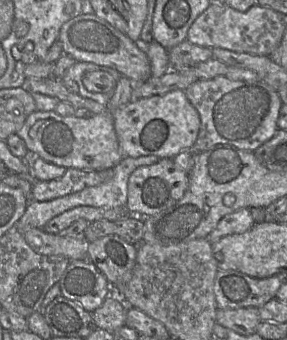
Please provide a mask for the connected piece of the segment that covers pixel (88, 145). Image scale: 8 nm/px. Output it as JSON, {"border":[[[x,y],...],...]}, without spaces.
{"border":[[[119,76],[114,90],[109,94],[106,111],[91,118],[62,116],[54,111],[36,111],[27,117],[17,134],[25,142],[29,153],[57,166],[95,171],[112,169],[124,159],[119,148],[112,111],[139,100],[134,97],[139,83],[144,82],[135,82],[126,76]]]}

